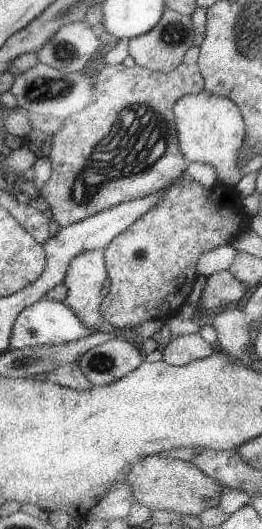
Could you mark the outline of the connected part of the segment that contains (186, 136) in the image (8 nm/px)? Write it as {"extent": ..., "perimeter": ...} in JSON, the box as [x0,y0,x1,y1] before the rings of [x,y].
{"extent":[175,90,246,185],"perimeter":[[[206,90],[199,95],[188,95],[180,99],[175,106],[175,111],[179,124],[181,147],[187,159],[191,163],[213,164],[219,170],[221,181],[226,182],[226,184],[235,185],[240,182],[244,178],[244,173],[241,168],[238,168],[238,158],[240,158],[240,148],[246,140],[246,118],[244,118],[242,108],[238,106],[238,103],[235,100],[212,94]]]}

